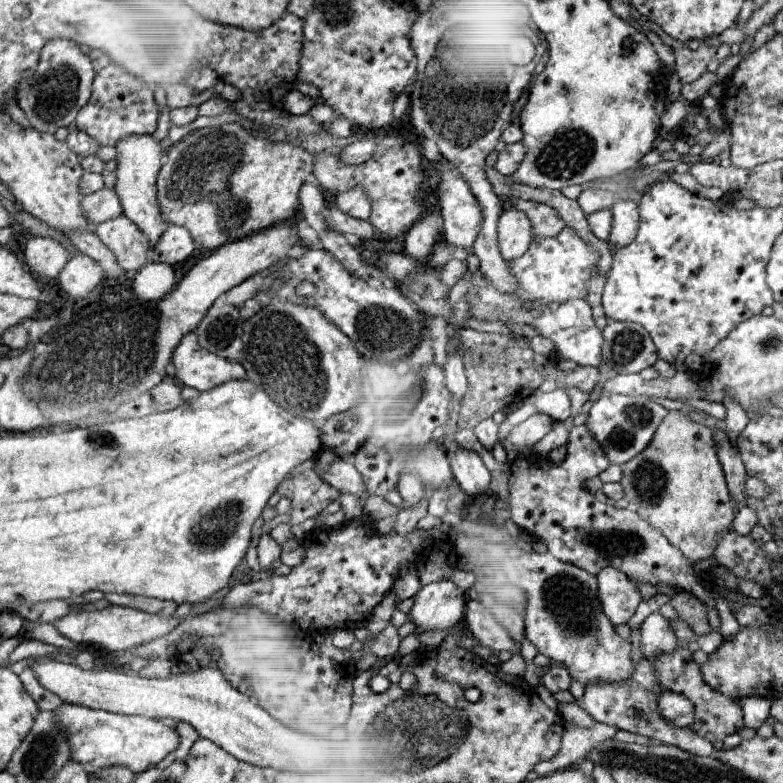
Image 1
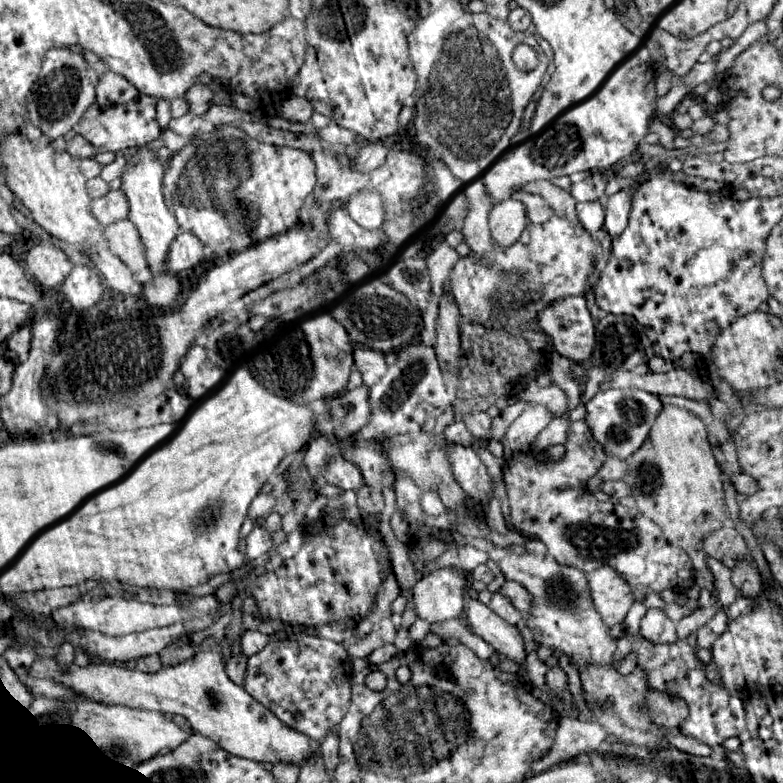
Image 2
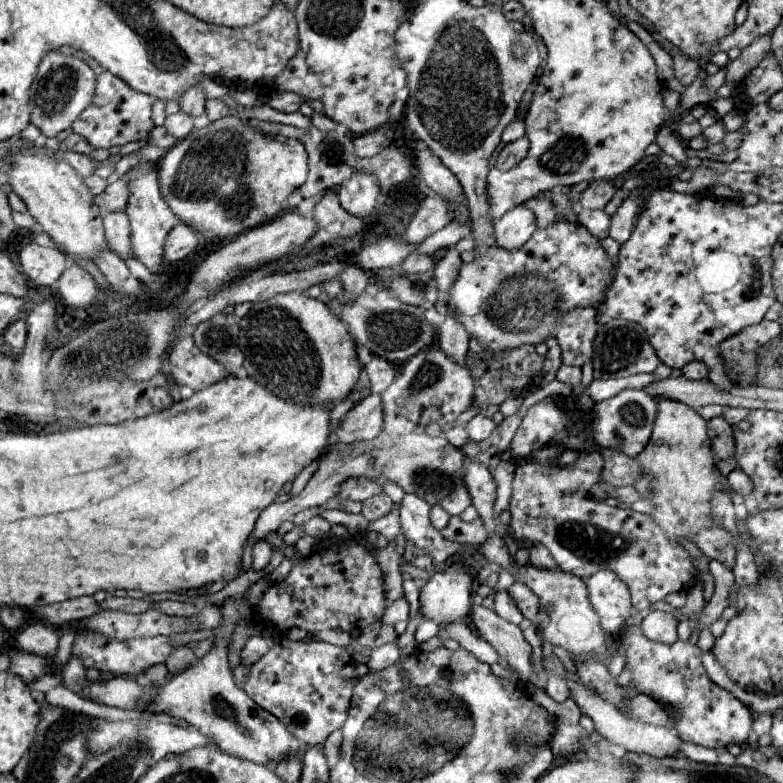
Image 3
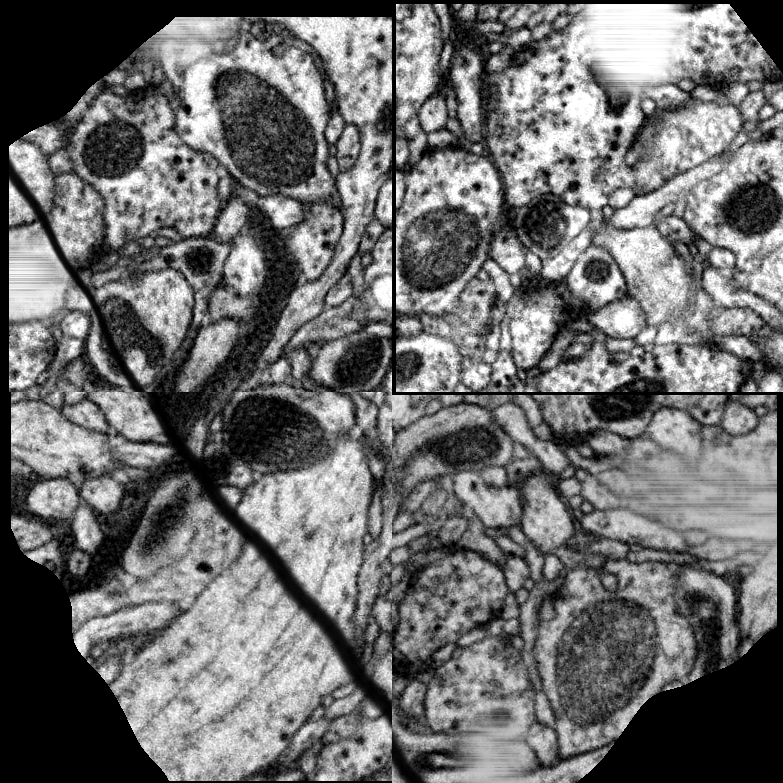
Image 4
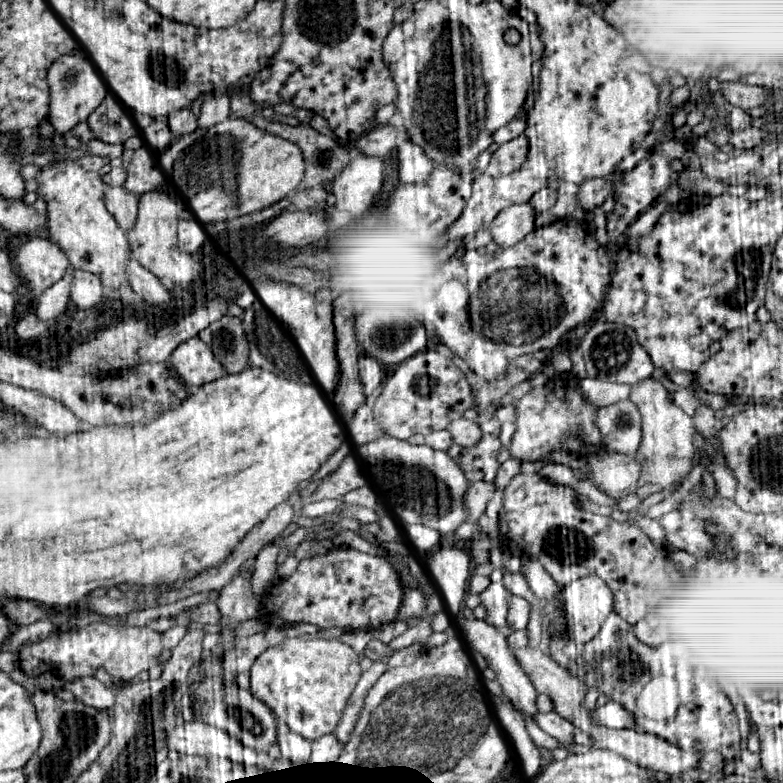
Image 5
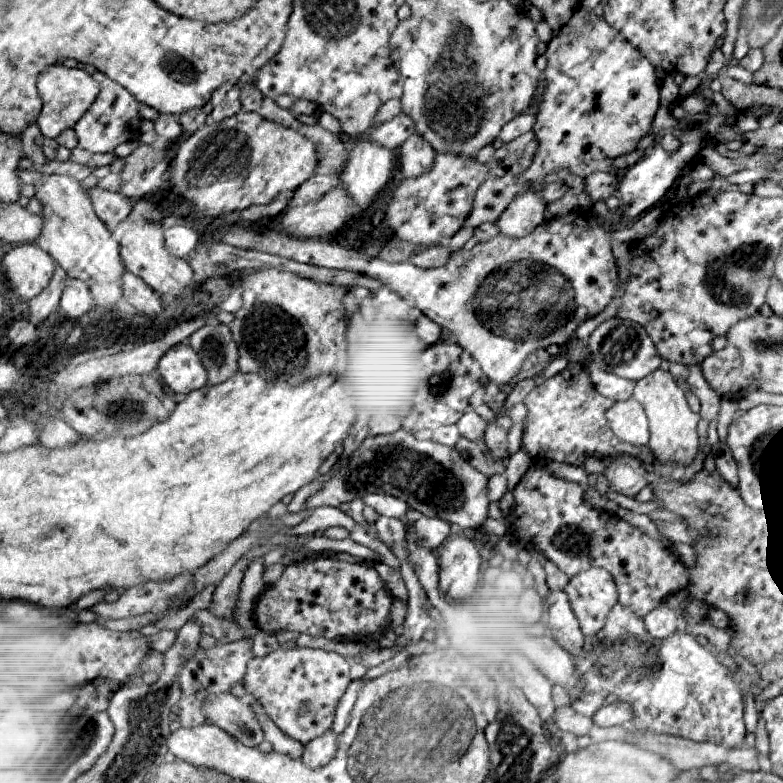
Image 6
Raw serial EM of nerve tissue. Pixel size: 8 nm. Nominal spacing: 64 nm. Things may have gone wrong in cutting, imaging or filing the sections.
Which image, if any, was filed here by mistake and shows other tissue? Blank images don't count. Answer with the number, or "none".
none

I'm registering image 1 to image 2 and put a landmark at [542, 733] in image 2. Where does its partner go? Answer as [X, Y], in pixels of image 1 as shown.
[544, 735]

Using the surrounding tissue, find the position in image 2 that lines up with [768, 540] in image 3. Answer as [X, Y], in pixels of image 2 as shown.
[767, 538]

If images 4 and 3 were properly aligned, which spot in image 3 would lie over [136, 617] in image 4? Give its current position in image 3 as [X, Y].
[31, 410]

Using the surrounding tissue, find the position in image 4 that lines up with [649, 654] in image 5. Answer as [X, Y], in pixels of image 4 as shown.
[752, 437]

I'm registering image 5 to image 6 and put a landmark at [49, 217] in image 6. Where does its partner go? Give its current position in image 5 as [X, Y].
[59, 211]

